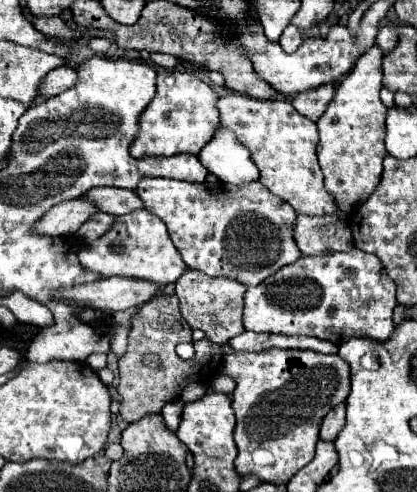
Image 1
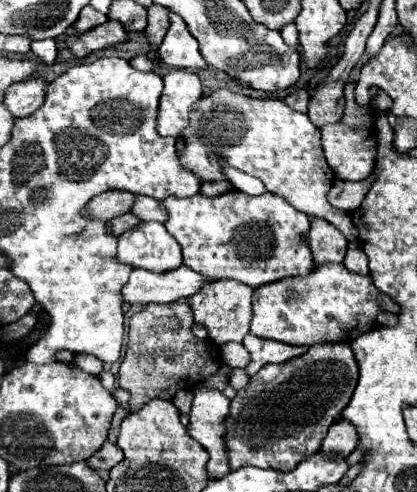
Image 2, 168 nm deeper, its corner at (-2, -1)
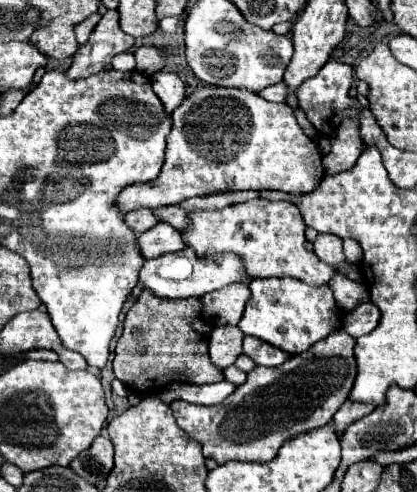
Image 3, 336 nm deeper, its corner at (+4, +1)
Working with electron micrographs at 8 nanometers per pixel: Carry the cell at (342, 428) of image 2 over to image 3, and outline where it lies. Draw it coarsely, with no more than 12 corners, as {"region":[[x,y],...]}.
{"region":[[346,401],[334,415],[334,431],[344,429],[368,413],[374,405]]}

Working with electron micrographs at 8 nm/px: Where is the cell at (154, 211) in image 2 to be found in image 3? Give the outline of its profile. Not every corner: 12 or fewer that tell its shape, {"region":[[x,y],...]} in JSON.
{"region":[[178,205],[152,209],[160,221],[174,229],[186,227],[186,211]]}

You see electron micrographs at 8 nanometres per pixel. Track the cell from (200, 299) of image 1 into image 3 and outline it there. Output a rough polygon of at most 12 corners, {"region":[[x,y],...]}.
{"region":[[246,283],[206,293],[200,315],[210,327],[238,325]]}

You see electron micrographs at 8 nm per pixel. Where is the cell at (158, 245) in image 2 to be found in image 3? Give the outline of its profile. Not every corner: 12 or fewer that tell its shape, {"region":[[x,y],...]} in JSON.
{"region":[[166,223],[136,237],[144,259],[186,247],[180,233]]}

